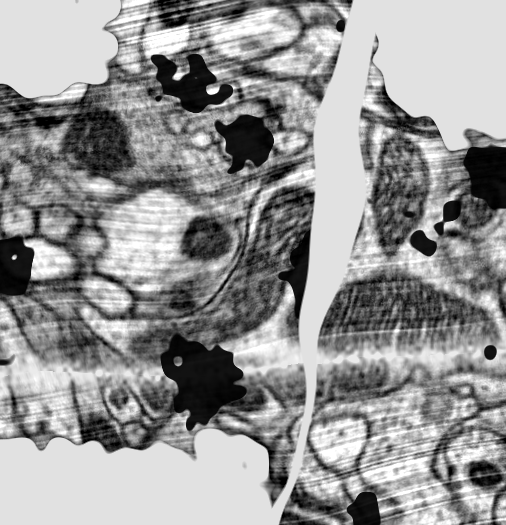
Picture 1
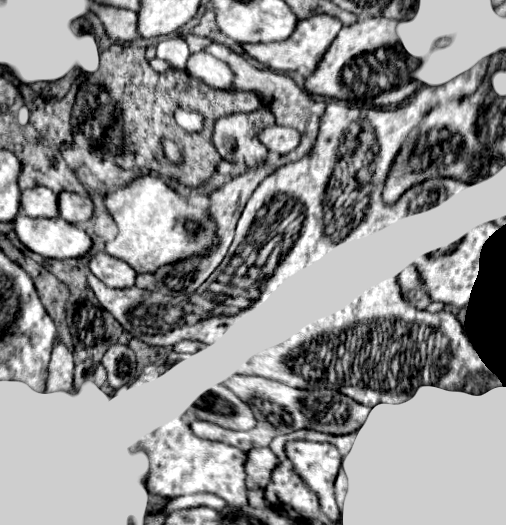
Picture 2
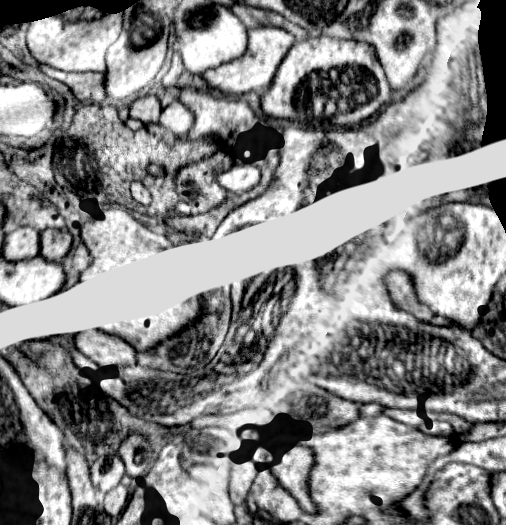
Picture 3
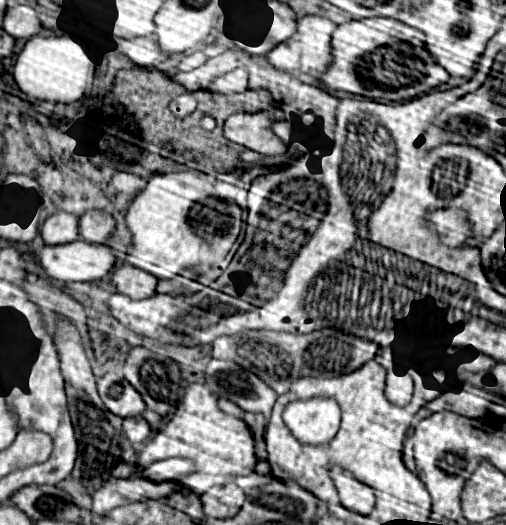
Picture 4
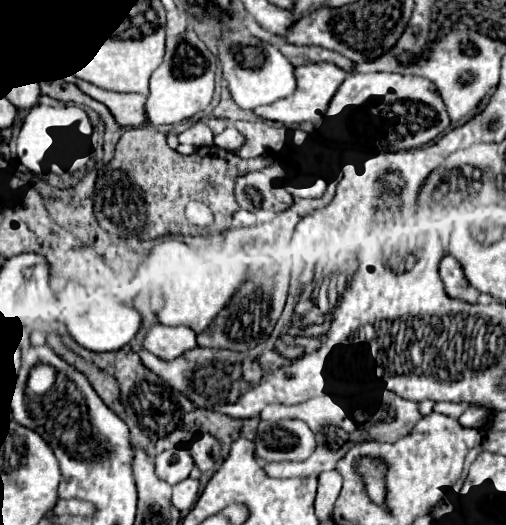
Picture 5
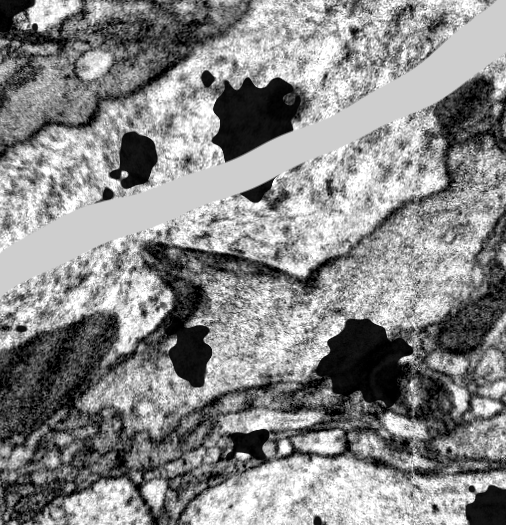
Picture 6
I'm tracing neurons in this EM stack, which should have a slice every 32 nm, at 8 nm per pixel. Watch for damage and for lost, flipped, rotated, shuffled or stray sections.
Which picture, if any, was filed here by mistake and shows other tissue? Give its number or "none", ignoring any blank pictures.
6

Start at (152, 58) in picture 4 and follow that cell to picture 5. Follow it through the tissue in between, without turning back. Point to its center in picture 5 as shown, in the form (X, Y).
(129, 110)

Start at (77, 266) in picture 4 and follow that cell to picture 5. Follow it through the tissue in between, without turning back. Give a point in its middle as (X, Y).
(106, 328)

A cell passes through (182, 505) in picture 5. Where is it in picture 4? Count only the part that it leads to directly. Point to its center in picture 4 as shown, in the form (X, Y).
(138, 429)

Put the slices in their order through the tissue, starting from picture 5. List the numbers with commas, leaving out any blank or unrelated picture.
5, 3, 2, 1, 4

